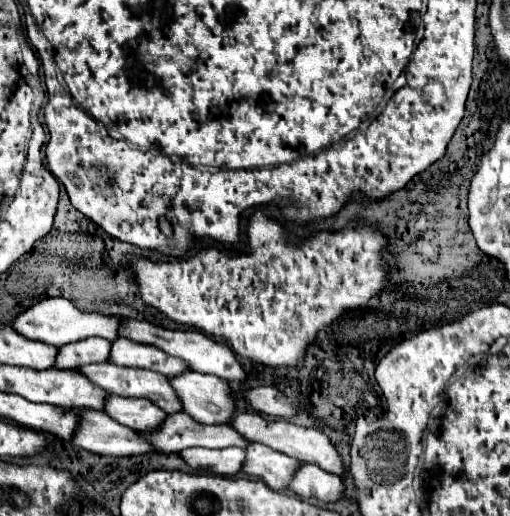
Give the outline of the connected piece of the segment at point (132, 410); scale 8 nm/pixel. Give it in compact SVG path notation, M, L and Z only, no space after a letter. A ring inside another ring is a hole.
M109 396L105 412L113 420L133 428L135 432L155 432L161 428L161 424L167 418L167 412L163 412L159 406L155 406L147 398Z

